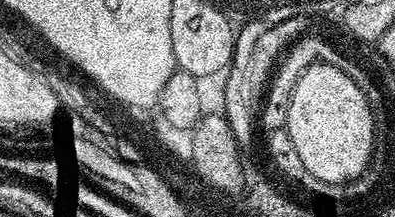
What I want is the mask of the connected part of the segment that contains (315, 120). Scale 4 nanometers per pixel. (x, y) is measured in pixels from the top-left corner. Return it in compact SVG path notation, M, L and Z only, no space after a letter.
M318 64L308 67L291 92L285 127L293 133L300 160L318 177L342 180L352 177L366 161L370 148L370 117L362 102L360 88L336 66Z

